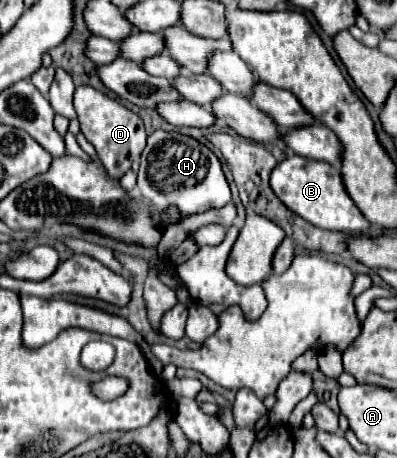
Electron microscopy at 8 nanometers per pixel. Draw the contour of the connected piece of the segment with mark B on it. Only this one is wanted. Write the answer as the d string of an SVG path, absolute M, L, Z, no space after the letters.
M290 155L272 169L270 187L290 211L294 211L296 215L320 229L332 229L342 233L362 233L368 229L368 221L352 203L340 181L338 165L312 161L300 155Z

